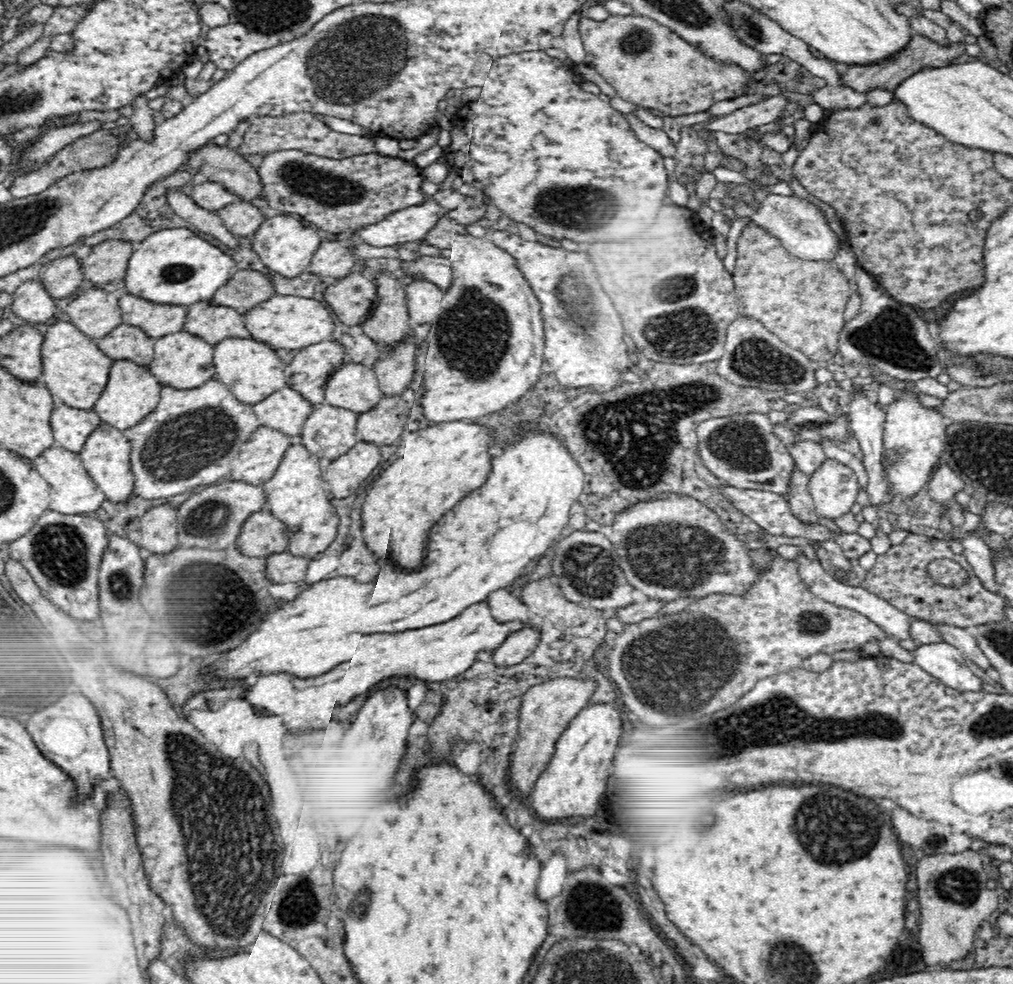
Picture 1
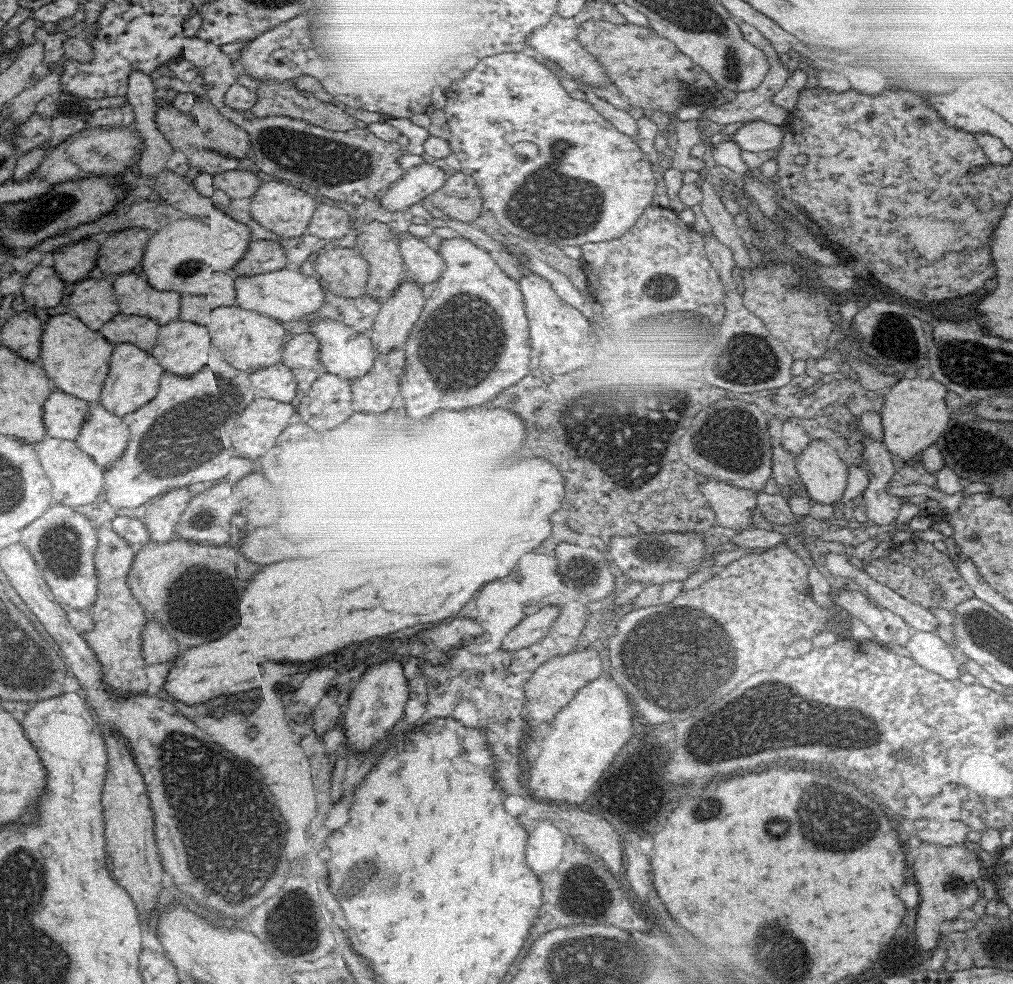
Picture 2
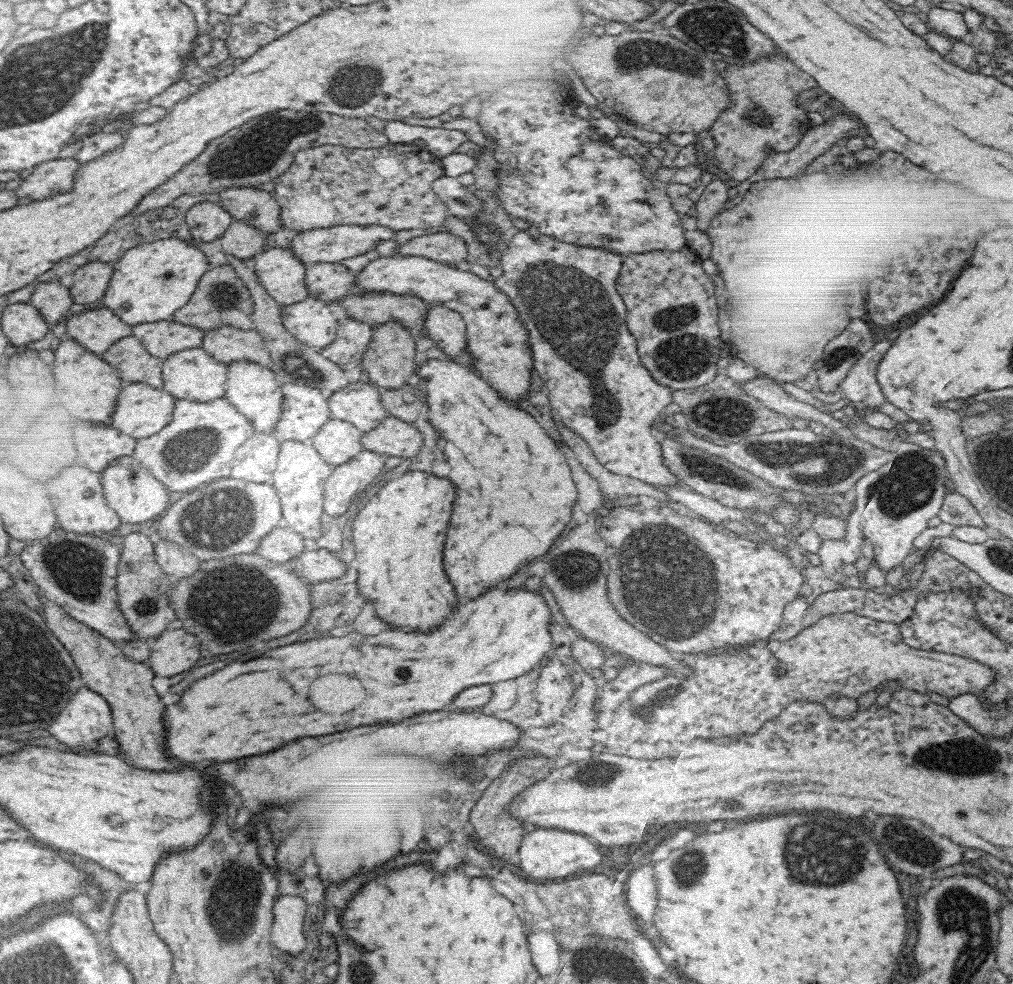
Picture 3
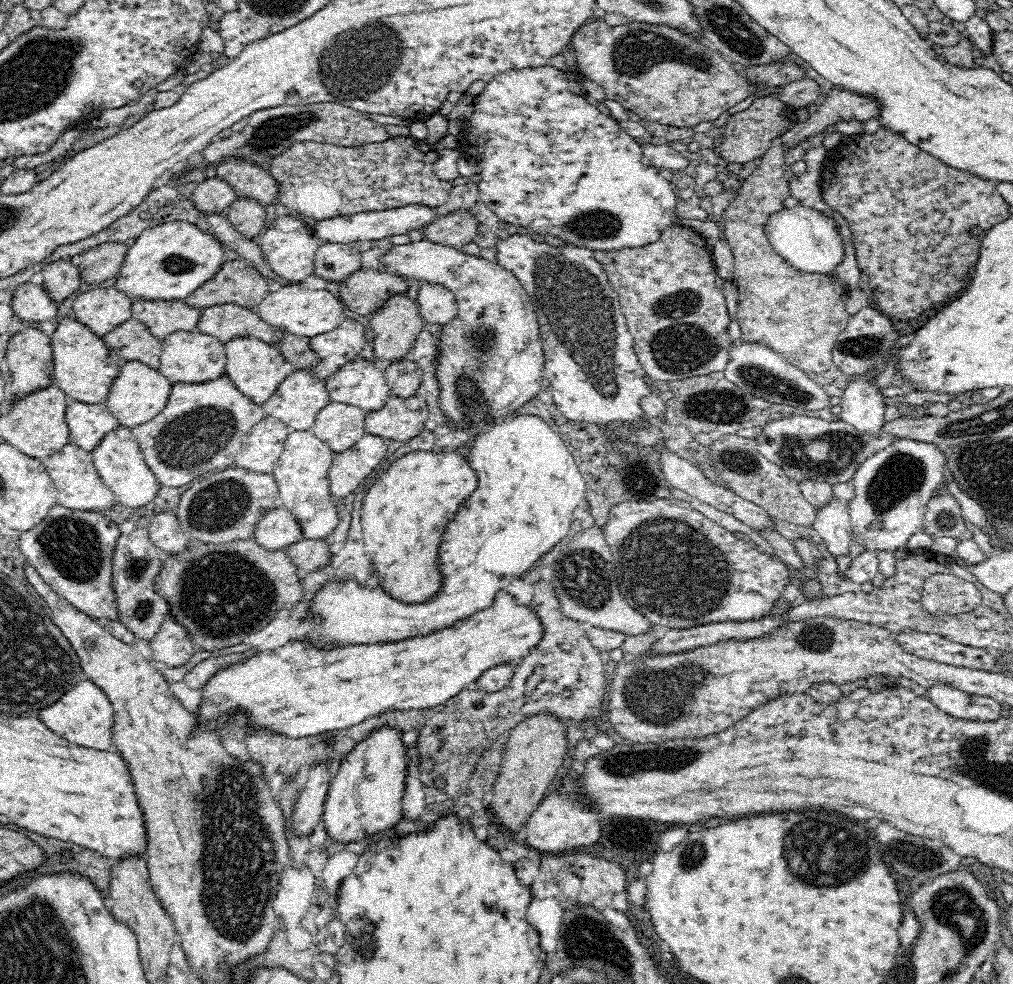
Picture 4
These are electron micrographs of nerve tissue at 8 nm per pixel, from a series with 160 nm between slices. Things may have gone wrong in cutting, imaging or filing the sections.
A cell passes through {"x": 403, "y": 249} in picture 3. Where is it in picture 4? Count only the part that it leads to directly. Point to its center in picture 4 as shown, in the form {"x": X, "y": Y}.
{"x": 460, "y": 227}

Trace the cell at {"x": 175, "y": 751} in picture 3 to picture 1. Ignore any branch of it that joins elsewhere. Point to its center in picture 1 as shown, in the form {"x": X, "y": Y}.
{"x": 439, "y": 653}

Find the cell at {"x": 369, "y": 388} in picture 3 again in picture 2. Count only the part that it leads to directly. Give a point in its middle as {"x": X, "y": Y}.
{"x": 345, "y": 352}

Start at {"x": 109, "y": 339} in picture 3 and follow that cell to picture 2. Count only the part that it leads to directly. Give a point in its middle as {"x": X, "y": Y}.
{"x": 93, "y": 301}

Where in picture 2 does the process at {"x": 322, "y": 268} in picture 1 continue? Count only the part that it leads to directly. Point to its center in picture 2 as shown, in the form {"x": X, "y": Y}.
{"x": 328, "y": 222}

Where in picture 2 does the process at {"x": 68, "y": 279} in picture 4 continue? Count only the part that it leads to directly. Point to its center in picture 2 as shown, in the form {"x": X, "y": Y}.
{"x": 74, "y": 262}

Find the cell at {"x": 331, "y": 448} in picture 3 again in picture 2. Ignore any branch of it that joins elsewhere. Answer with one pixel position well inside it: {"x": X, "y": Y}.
{"x": 329, "y": 404}

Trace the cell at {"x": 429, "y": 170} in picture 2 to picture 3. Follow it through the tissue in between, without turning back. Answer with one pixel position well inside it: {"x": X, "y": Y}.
{"x": 322, "y": 245}

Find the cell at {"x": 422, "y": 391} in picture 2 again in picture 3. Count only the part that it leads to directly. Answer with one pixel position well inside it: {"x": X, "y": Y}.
{"x": 498, "y": 343}

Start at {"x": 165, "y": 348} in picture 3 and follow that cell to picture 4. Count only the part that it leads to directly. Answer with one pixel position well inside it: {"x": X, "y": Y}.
{"x": 162, "y": 317}

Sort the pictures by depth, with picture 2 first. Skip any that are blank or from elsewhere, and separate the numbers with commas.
2, 1, 4, 3

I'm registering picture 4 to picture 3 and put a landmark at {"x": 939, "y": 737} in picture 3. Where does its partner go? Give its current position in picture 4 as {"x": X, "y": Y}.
{"x": 933, "y": 746}

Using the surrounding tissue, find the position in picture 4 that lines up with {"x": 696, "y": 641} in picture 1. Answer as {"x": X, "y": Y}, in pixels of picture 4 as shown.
{"x": 693, "y": 654}

